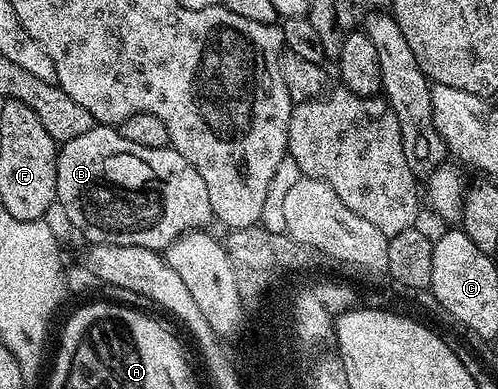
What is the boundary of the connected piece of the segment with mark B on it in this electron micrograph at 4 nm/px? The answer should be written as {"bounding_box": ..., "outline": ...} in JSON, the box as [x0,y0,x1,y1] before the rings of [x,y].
{"bounding_box":[57,123,214,251],"outline":[[[100,123],[94,124],[87,135],[79,135],[75,139],[64,142],[60,146],[57,155],[57,201],[65,208],[65,213],[69,216],[69,221],[85,237],[90,237],[89,241],[102,245],[134,245],[154,249],[156,251],[168,250],[176,240],[179,240],[185,233],[201,231],[206,228],[208,221],[214,220],[213,208],[211,207],[211,195],[207,191],[207,183],[203,183],[203,175],[199,175],[196,167],[189,162],[182,153],[170,147],[167,149],[156,149],[155,147],[139,147],[139,143],[131,143],[131,139],[123,139],[116,128]]]}

